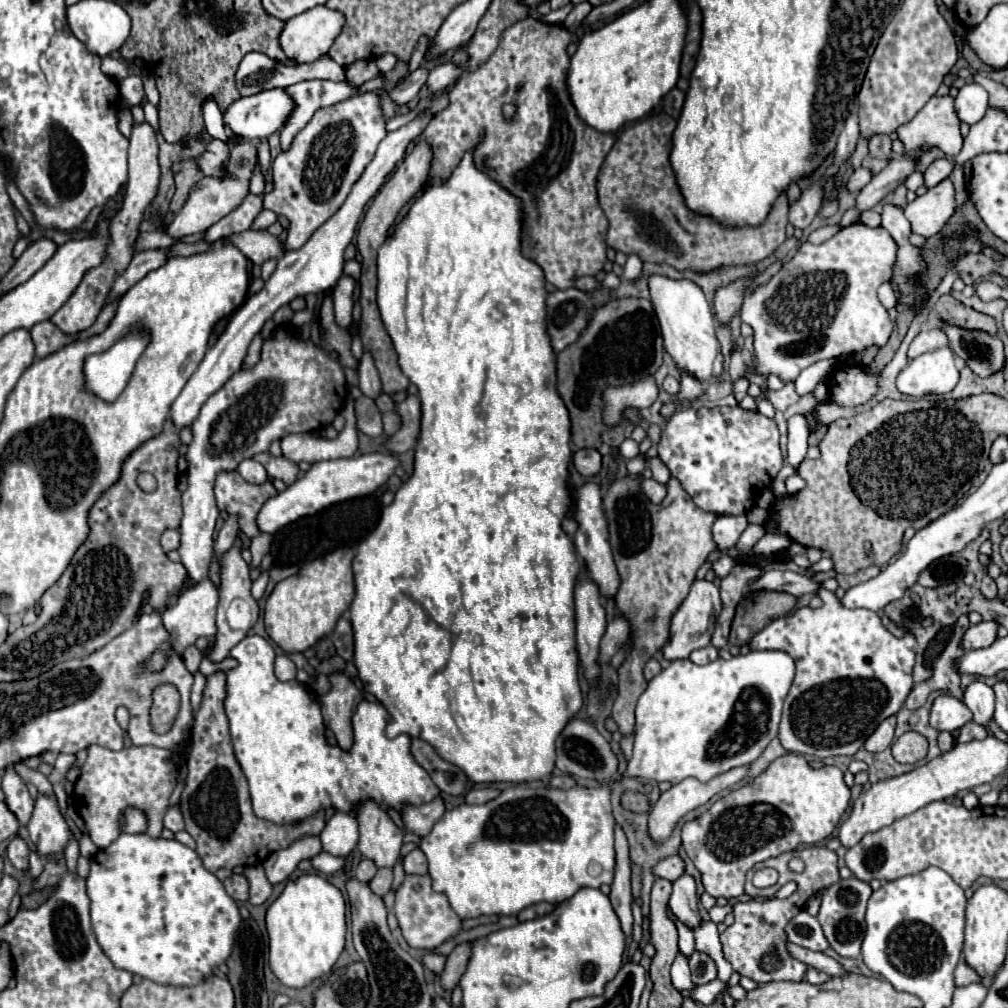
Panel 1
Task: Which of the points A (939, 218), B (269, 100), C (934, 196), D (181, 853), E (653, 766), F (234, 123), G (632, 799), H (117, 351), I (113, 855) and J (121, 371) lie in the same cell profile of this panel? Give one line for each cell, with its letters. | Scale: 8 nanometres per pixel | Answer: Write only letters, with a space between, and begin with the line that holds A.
A C
B F
D I
E
G
H J

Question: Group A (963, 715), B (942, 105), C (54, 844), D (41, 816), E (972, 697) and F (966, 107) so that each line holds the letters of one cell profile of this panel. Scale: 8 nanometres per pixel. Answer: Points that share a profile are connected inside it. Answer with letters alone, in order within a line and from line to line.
A
B
C D
E
F

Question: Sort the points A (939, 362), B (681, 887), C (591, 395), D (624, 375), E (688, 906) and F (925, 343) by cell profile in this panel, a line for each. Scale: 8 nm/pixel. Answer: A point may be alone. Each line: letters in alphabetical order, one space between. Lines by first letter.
A
B E
C D
F

